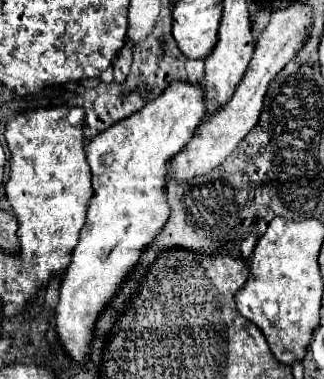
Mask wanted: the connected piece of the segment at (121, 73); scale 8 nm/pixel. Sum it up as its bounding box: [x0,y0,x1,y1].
[113,41,133,81]

